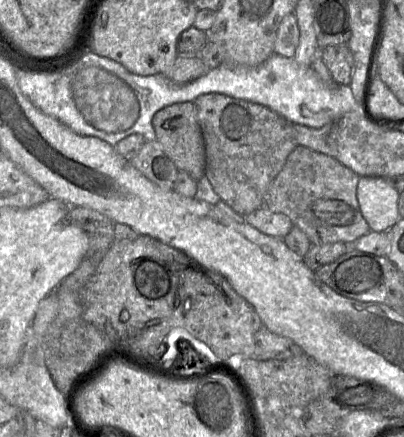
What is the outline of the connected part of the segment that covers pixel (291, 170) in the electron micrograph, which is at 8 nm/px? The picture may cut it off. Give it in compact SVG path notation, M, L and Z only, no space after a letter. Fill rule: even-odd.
M299 145L270 183L263 206L288 216L293 227L304 232L312 245L351 244L371 231L357 199L359 179L358 174L334 158Z

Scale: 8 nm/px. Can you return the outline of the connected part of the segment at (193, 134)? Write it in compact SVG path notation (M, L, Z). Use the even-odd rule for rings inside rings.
M194 102L175 103L160 109L154 114L152 125L156 141L178 171L188 173L195 181L202 178L205 172L205 147Z

